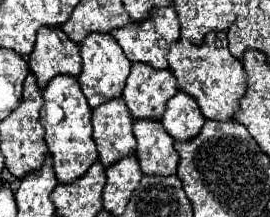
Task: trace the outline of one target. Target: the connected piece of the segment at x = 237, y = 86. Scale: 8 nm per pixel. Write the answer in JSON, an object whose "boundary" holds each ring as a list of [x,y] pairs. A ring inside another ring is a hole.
{"boundary":[[[211,31],[211,35],[197,45],[175,41],[167,51],[167,59],[177,77],[177,87],[197,101],[207,119],[233,119],[235,109],[239,109],[239,99],[245,93],[245,69],[227,49],[227,35],[223,31]]]}

